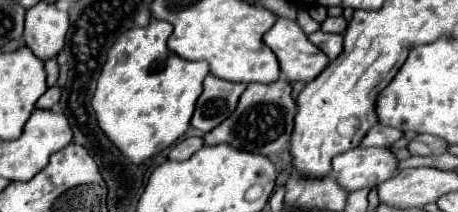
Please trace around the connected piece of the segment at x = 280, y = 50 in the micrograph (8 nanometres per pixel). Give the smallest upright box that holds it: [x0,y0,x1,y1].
[263,18,329,82]

